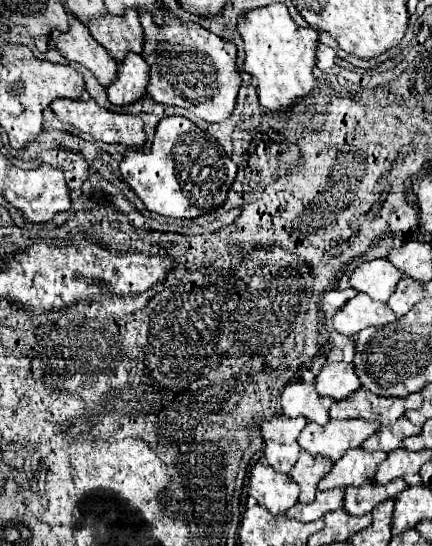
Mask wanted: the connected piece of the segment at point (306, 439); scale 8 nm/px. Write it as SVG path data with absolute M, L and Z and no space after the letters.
M330 419L326 425L308 423L298 435L298 445L310 455L336 461L346 449L360 447L360 443L376 431L378 423L366 423L364 419Z

